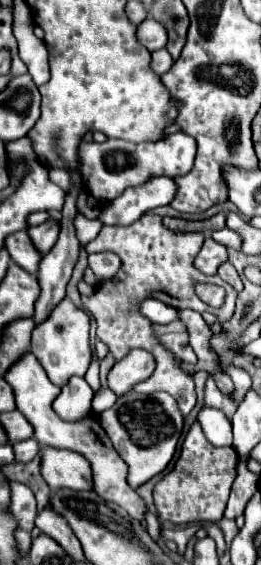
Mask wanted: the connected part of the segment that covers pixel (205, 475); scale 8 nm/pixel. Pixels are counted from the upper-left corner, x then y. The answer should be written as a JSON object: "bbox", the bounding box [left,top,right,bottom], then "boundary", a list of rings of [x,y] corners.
{"bbox":[153,423,237,525],"boundary":[[[193,423],[187,431],[187,437],[181,447],[181,455],[175,461],[175,467],[153,489],[153,499],[155,499],[159,521],[161,523],[169,521],[175,525],[221,521],[225,503],[231,491],[231,483],[235,477],[235,467],[237,467],[235,449],[233,447],[213,447],[205,439],[199,423]]]}

